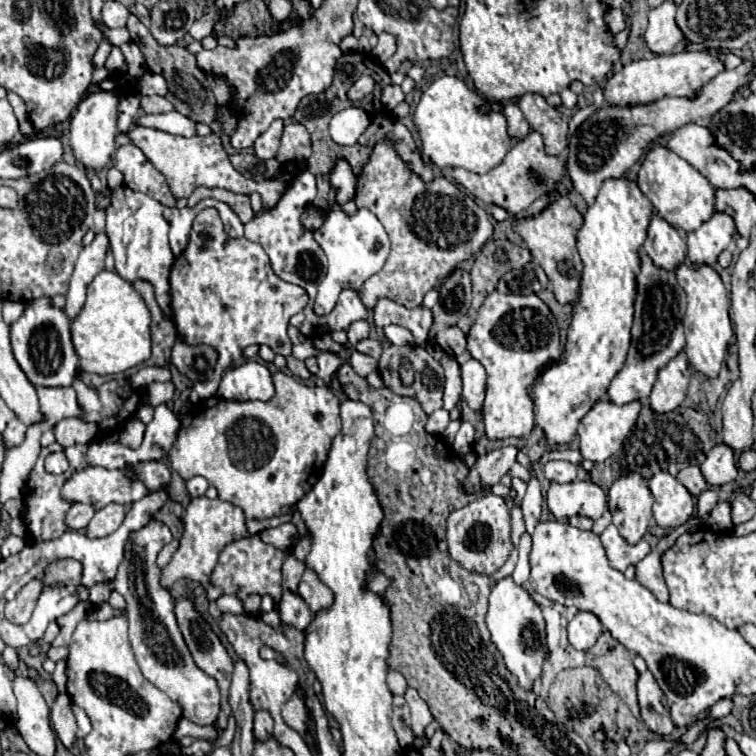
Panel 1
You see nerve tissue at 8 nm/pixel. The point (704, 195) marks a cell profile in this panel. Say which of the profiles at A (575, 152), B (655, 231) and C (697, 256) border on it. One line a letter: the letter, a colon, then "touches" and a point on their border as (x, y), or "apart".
A: touches (648, 147)
B: touches (665, 219)
C: touches (702, 223)

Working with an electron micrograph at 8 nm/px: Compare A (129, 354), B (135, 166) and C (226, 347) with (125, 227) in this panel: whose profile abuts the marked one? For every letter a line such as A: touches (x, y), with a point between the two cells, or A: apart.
A: touches (121, 276)
B: touches (144, 194)
C: touches (169, 288)

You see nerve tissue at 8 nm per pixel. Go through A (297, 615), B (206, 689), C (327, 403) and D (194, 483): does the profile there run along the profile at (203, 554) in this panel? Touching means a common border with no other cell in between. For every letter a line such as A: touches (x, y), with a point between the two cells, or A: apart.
A: apart
B: touches (161, 579)
C: touches (246, 515)
D: touches (196, 496)

